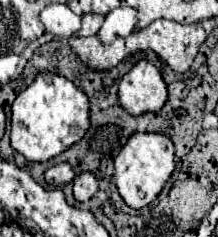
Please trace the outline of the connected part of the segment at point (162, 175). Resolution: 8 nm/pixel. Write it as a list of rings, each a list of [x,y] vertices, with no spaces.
[[[149,132],[133,134],[133,138],[129,138],[129,142],[115,158],[115,184],[127,206],[143,208],[157,198],[157,194],[171,178],[173,168],[175,168],[175,152],[171,138],[163,134],[149,134]]]

